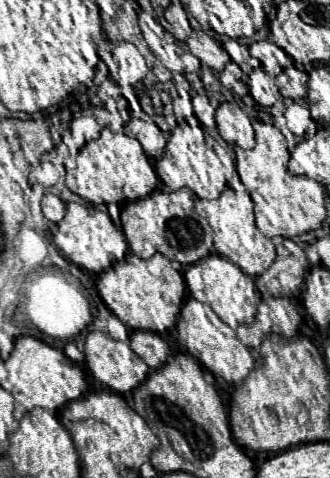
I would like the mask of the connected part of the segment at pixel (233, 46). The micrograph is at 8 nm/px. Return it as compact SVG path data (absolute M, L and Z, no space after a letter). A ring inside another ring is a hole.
M228 40L228 42L224 44L224 48L226 48L226 52L230 54L232 62L236 62L246 74L250 74L250 72L256 68L258 62L248 54L248 48L246 48L246 46L238 44L236 40Z

